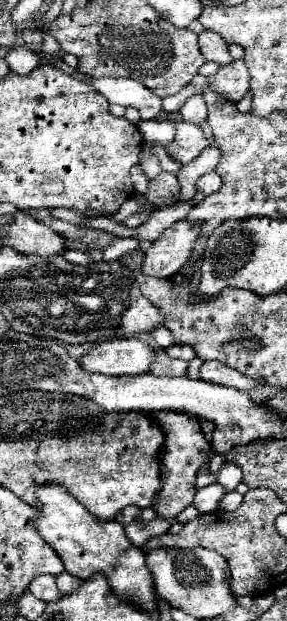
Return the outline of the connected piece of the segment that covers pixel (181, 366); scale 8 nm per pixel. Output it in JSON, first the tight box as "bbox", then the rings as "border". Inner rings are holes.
{"bbox":[150,349,188,377],"border":[[[156,349],[156,363],[150,367],[150,373],[158,377],[182,377],[186,375],[186,367],[188,363],[168,357],[164,349]]]}

